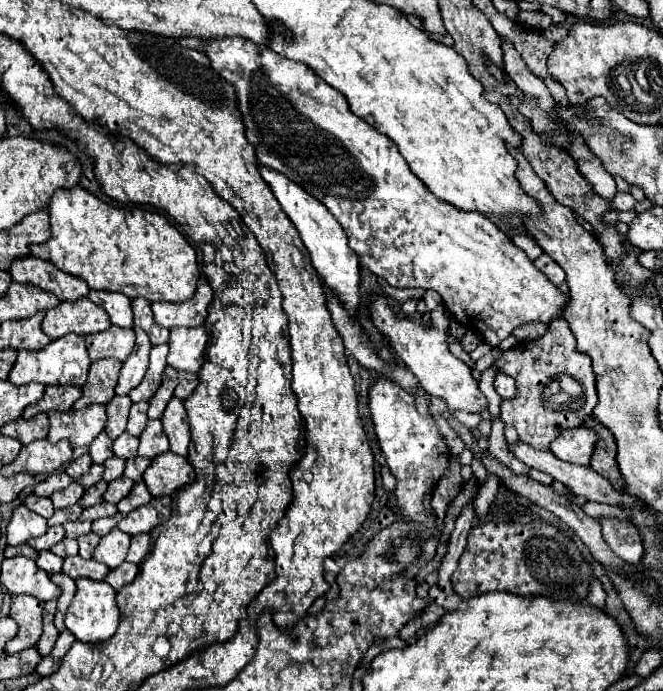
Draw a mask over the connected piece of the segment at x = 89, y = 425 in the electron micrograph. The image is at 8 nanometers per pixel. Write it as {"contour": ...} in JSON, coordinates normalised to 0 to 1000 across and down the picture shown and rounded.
{"contour":[[[133,586],[124,595],[75,595],[75,627],[72,638],[87,641],[94,635],[109,644],[136,644],[148,627],[157,624],[160,615],[160,589],[157,586]]]}

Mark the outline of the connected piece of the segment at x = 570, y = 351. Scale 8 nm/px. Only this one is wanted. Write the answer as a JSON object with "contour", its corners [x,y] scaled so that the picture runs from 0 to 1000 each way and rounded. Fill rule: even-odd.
{"contour":[[[851,462],[833,465],[821,488],[799,496],[784,493],[778,502],[760,508],[748,522],[748,531],[778,551],[781,569],[775,577],[757,577],[754,603],[763,615],[772,615],[781,624],[781,632],[790,641],[808,650],[827,650],[848,624],[878,618],[881,609],[893,603],[902,572],[890,517],[869,511],[866,488]],[[854,546],[860,554],[854,554]],[[836,557],[842,557],[842,563],[836,563]]]}

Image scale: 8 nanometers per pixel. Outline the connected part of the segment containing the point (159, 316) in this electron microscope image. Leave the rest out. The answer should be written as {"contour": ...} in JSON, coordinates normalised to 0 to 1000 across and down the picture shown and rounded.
{"contour":[[[302,410],[293,430],[275,438],[238,436],[229,438],[232,465],[241,473],[302,473],[314,456],[314,441],[320,438],[320,418],[314,410]]]}

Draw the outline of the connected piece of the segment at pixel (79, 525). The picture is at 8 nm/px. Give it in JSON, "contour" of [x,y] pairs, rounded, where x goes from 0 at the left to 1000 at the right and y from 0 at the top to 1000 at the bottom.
{"contour":[[[109,754],[109,757],[97,757],[97,768],[103,780],[118,780],[121,774],[136,771],[136,754]]]}

